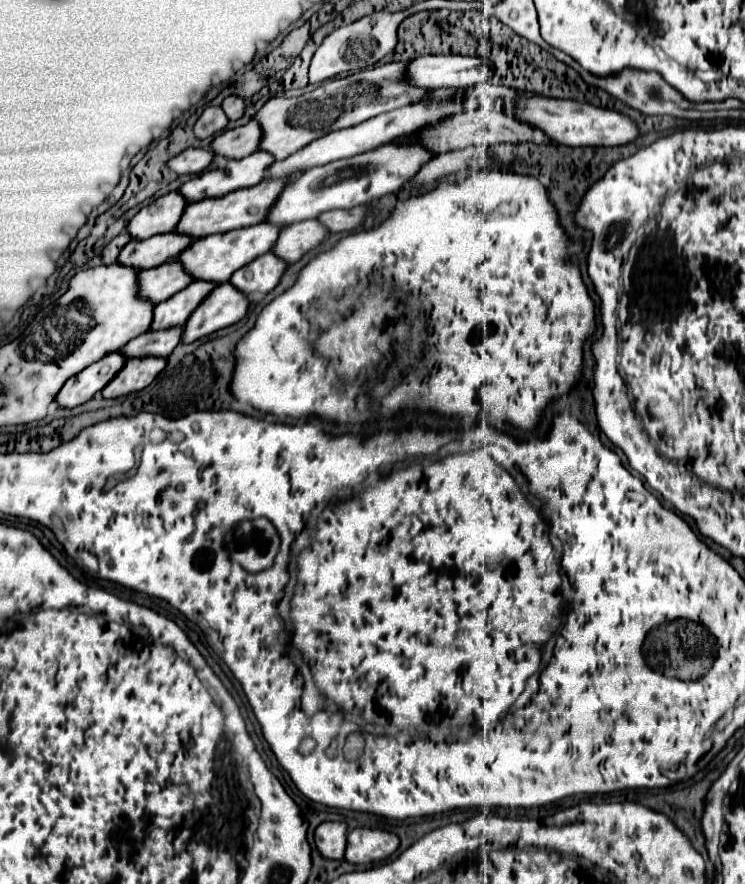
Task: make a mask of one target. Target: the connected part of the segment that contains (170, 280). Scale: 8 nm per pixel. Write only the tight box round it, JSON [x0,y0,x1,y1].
[136,261,192,305]

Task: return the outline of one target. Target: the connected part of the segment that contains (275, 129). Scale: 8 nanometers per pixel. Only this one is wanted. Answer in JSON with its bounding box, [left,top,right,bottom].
[256,63,428,159]

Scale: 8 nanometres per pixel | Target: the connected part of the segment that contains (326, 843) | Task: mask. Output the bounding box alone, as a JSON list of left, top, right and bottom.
[314,821,348,859]

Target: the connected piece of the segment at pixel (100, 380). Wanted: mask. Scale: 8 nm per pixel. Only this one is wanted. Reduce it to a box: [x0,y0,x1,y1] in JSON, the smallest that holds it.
[56,353,126,409]

